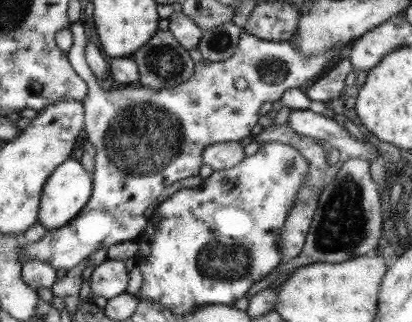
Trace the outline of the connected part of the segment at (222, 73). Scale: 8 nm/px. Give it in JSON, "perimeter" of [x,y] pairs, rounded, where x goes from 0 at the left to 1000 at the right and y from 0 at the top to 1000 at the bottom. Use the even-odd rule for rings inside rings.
{"perimeter":[[[192,68],[172,71],[170,87],[172,106],[177,109],[172,149],[165,155],[165,174],[170,199],[180,208],[180,220],[189,227],[201,248],[216,264],[216,283],[211,283],[209,307],[201,314],[201,326],[206,329],[206,360],[209,360],[209,385],[201,410],[201,425],[209,438],[214,438],[226,457],[231,478],[226,494],[231,500],[228,516],[228,602],[221,606],[221,621],[211,627],[209,640],[197,652],[194,665],[187,677],[177,680],[167,696],[150,702],[148,708],[138,708],[133,714],[112,717],[109,730],[95,745],[95,752],[68,758],[63,752],[56,755],[51,767],[51,807],[53,817],[70,814],[73,807],[90,804],[100,814],[112,814],[121,820],[136,842],[138,839],[172,839],[182,832],[187,820],[197,811],[206,811],[216,792],[245,770],[265,770],[272,761],[294,758],[313,748],[333,748],[337,733],[345,730],[345,720],[352,714],[352,705],[359,693],[359,677],[352,674],[352,652],[357,652],[357,640],[371,630],[381,609],[391,602],[391,596],[415,578],[420,568],[444,559],[459,550],[483,547],[483,534],[488,516],[493,512],[493,500],[488,497],[488,484],[493,484],[493,466],[502,460],[502,453],[512,453],[512,447],[541,444],[541,441],[592,441],[597,444],[604,432],[604,416],[609,416],[609,404],[614,404],[614,391],[624,385],[624,373],[629,373],[629,342],[633,342],[633,323],[643,323],[643,317],[665,320],[672,314],[684,314],[684,298],[692,292],[694,280],[704,273],[726,273],[726,267],[735,267],[745,248],[755,248],[765,230],[774,230],[784,211],[789,211],[789,199],[803,186],[803,174],[813,174],[813,168],[823,168],[823,155],[833,143],[811,143],[806,155],[791,161],[789,168],[772,168],[769,174],[733,174],[733,161],[723,158],[723,149],[714,146],[709,127],[650,127],[638,124],[631,115],[621,115],[612,102],[600,102],[590,96],[583,112],[583,127],[578,130],[570,168],[563,168],[551,186],[532,189],[532,193],[512,193],[512,189],[483,189],[483,196],[473,196],[473,224],[466,242],[454,248],[454,255],[444,261],[420,264],[415,273],[352,273],[350,267],[340,273],[318,273],[311,264],[286,267],[279,264],[267,280],[252,280],[240,264],[240,242],[228,233],[228,224],[218,214],[218,202],[209,186],[209,149],[211,130],[216,130],[216,118],[211,118],[211,106],[206,106],[206,87],[201,87],[201,75],[192,75]],[[580,242],[590,242],[595,255],[600,255],[600,270],[590,280],[580,280],[575,273],[575,248]]]}

